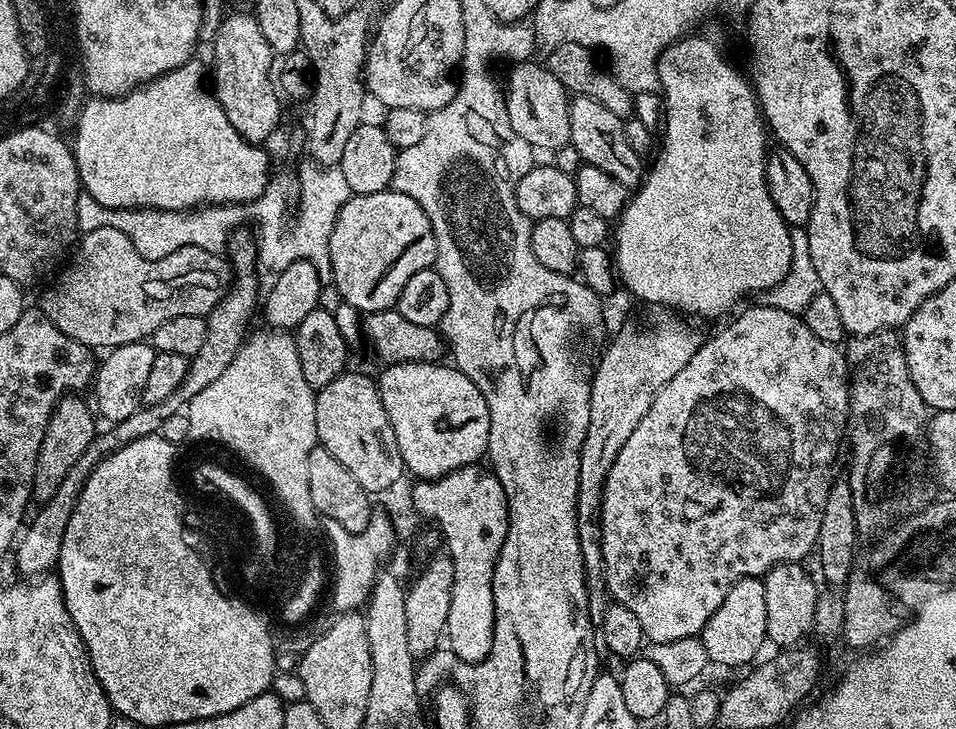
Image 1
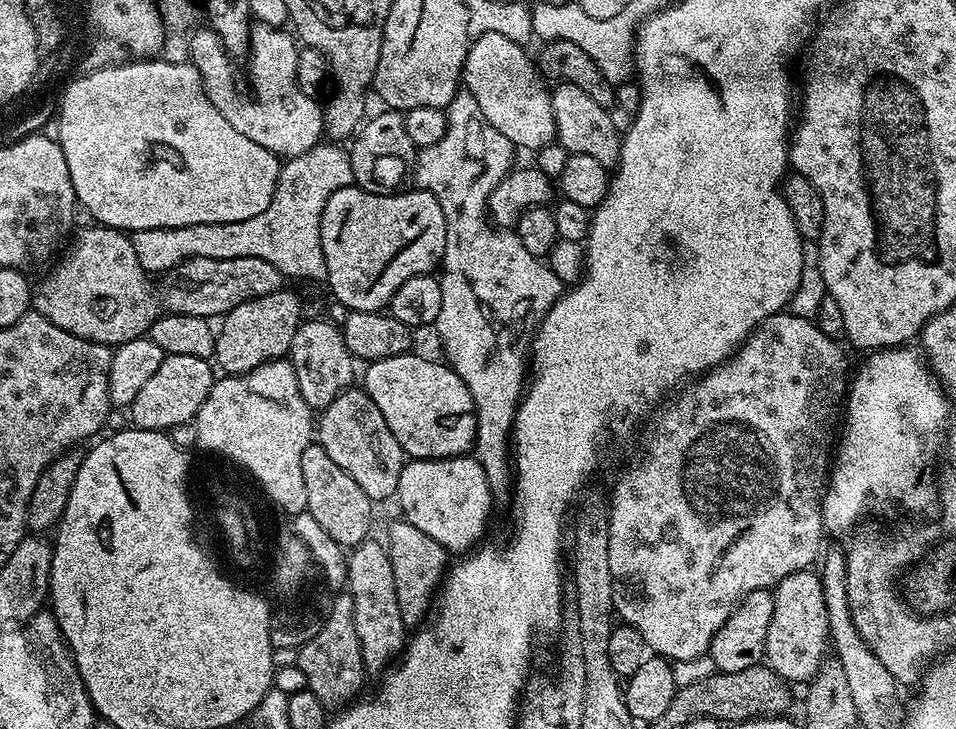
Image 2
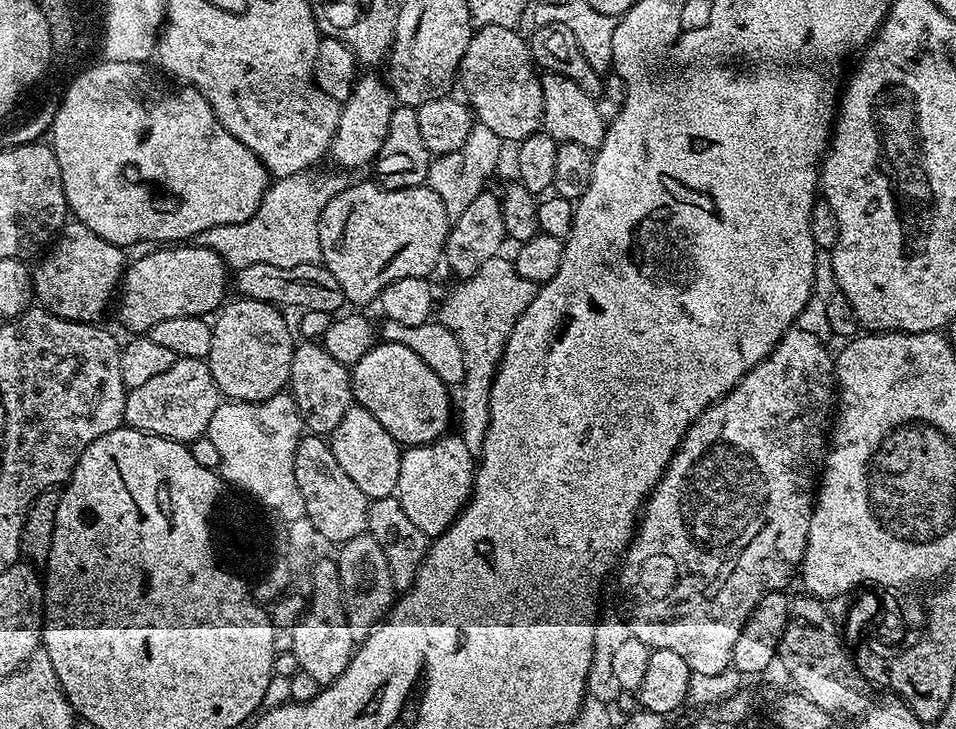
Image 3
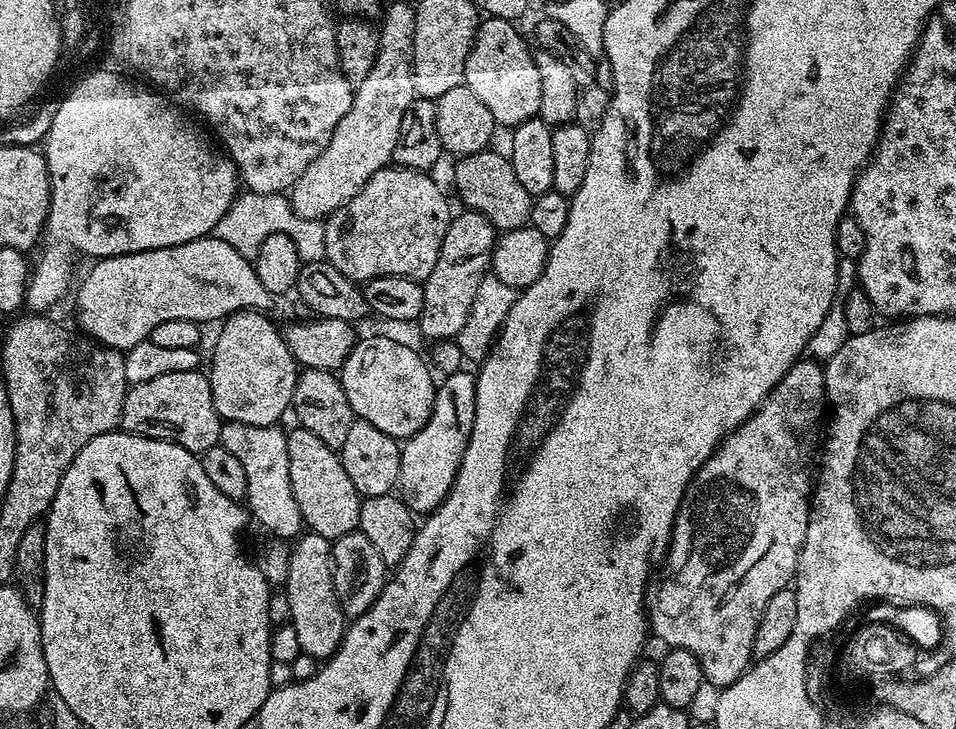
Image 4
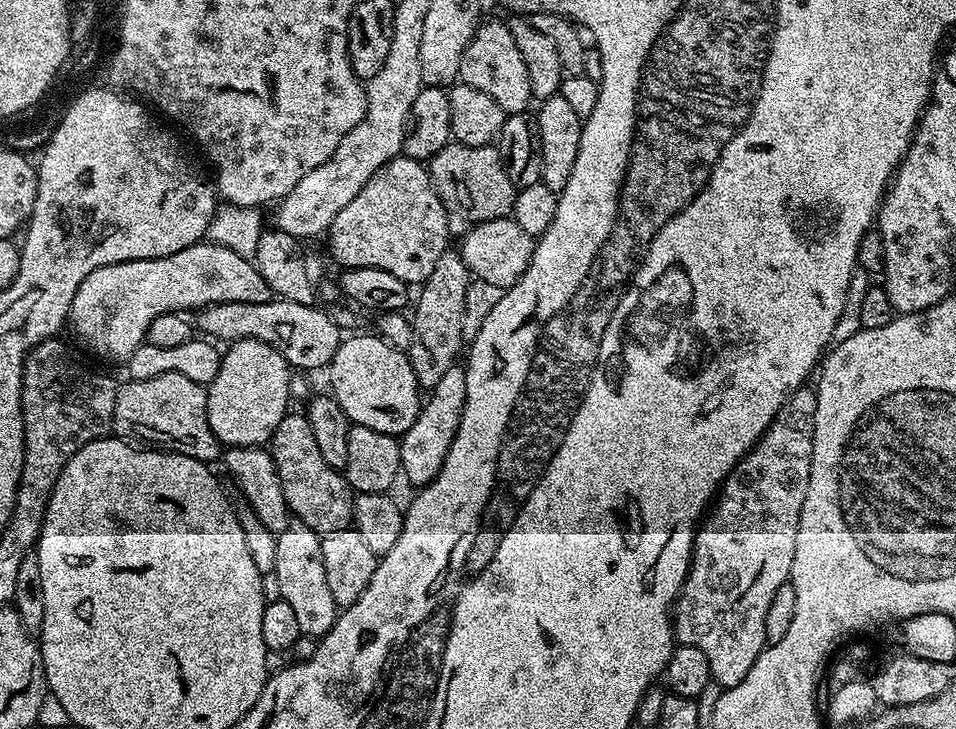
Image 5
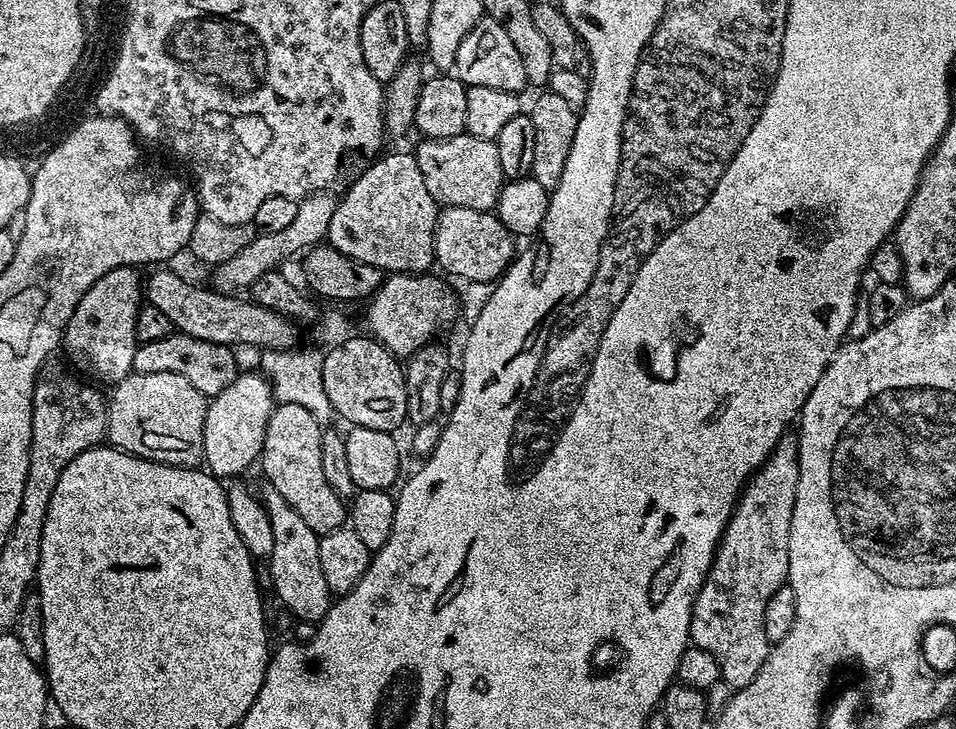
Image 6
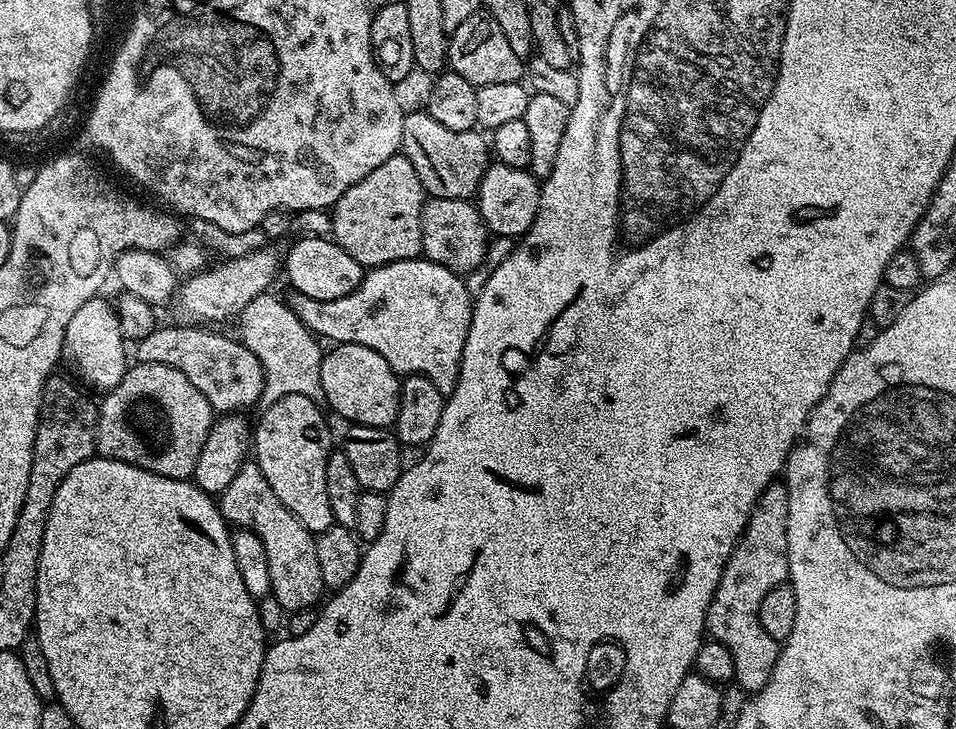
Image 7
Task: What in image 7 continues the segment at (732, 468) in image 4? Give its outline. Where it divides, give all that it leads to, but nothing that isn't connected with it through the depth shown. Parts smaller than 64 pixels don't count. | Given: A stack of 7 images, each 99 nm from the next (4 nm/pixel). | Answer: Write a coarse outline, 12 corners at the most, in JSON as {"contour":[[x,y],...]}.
{"contour":[[773,482],[722,570],[704,619],[760,692],[781,641],[758,606],[789,579],[788,489]]}

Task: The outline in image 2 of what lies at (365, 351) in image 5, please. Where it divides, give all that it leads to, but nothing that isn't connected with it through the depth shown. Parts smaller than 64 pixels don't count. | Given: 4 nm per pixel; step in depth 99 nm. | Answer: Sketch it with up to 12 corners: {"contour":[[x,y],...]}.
{"contour":[[373,360],[362,387],[405,457],[465,455],[476,407],[447,363]]}

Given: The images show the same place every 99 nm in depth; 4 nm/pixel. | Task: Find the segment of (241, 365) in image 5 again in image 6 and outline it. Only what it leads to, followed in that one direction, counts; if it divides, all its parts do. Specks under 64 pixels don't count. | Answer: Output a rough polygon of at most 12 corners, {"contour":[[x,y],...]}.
{"contour":[[241,371],[208,400],[203,463],[237,477],[260,459],[270,380]]}

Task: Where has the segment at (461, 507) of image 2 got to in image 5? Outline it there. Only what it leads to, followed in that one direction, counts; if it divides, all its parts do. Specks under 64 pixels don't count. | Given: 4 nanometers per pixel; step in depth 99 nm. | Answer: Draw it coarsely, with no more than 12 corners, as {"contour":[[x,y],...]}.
{"contour":[[454,366],[400,440],[403,479],[431,484],[466,406]]}

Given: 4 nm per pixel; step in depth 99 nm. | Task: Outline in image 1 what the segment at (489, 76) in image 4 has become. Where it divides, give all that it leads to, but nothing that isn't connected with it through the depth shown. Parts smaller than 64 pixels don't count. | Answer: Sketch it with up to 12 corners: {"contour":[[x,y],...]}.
{"contour":[[543,63],[503,89],[510,126],[533,149],[570,141],[570,93]]}

